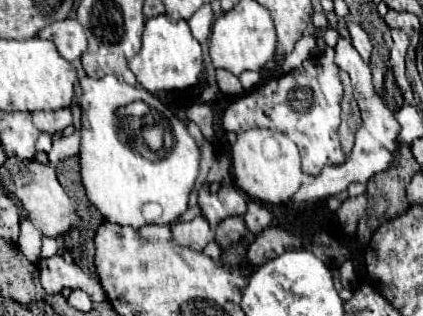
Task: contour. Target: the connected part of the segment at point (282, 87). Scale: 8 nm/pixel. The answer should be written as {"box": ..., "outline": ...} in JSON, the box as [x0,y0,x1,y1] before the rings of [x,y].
{"box":[221,37,345,177],"outline":[[[317,37],[315,45],[315,51],[301,67],[289,71],[287,75],[271,77],[257,89],[247,91],[247,95],[233,101],[221,117],[223,127],[233,133],[243,133],[253,127],[267,127],[285,133],[301,151],[303,173],[313,177],[319,175],[323,167],[341,165],[345,161],[337,135],[343,87],[339,81],[339,67],[333,61],[335,49],[329,47],[323,37]]]}

